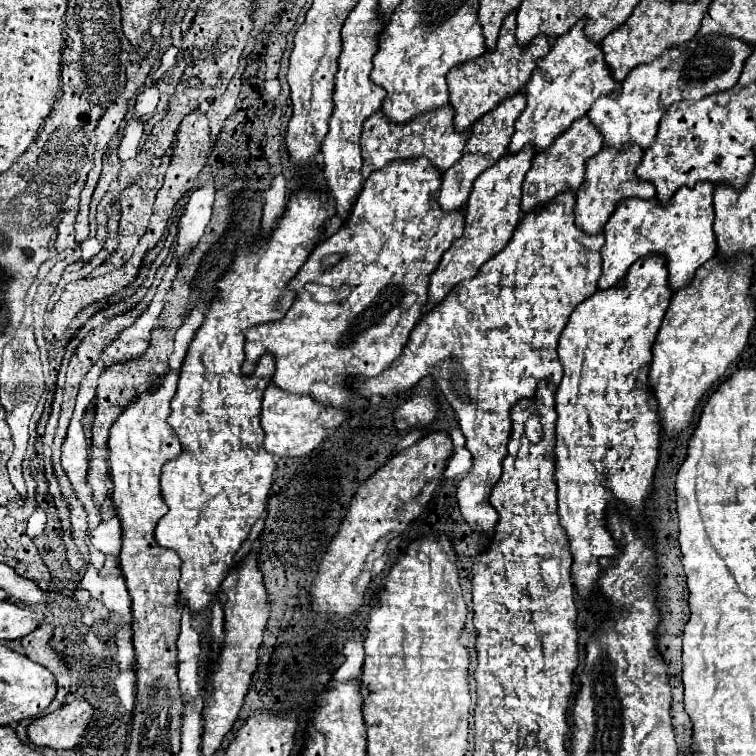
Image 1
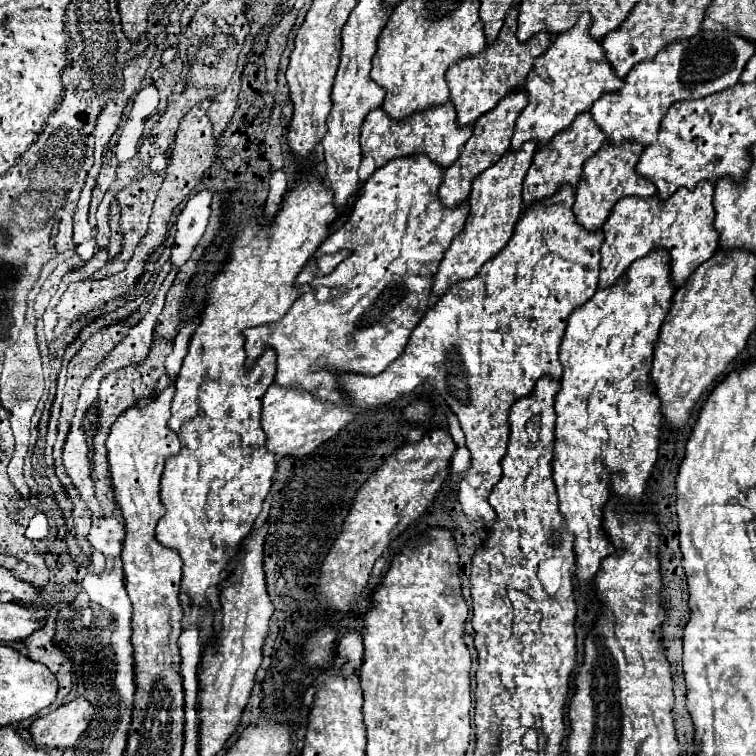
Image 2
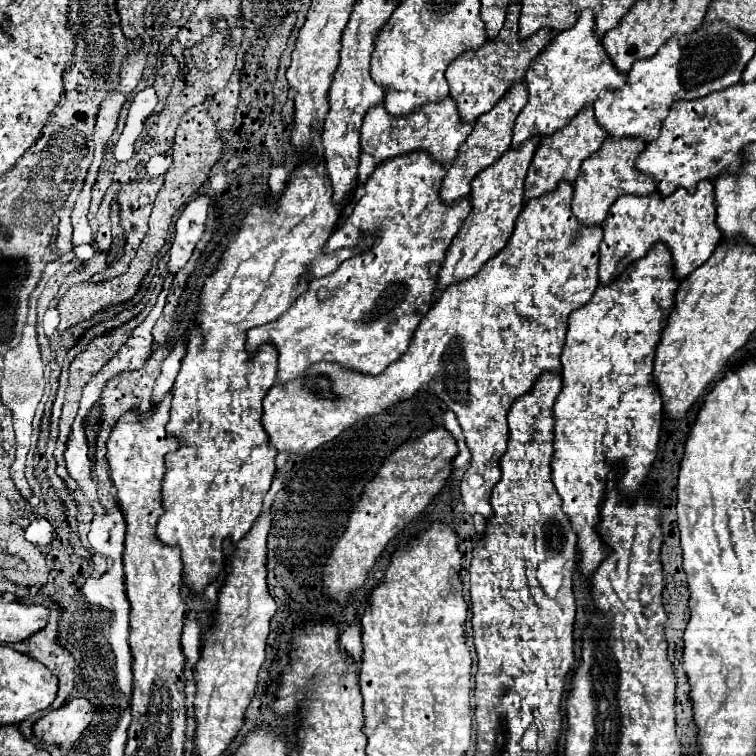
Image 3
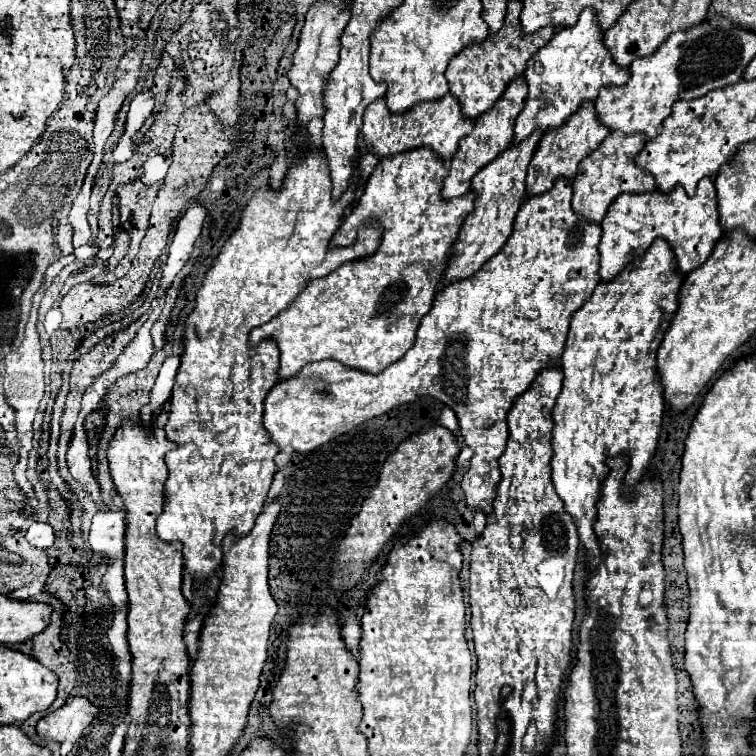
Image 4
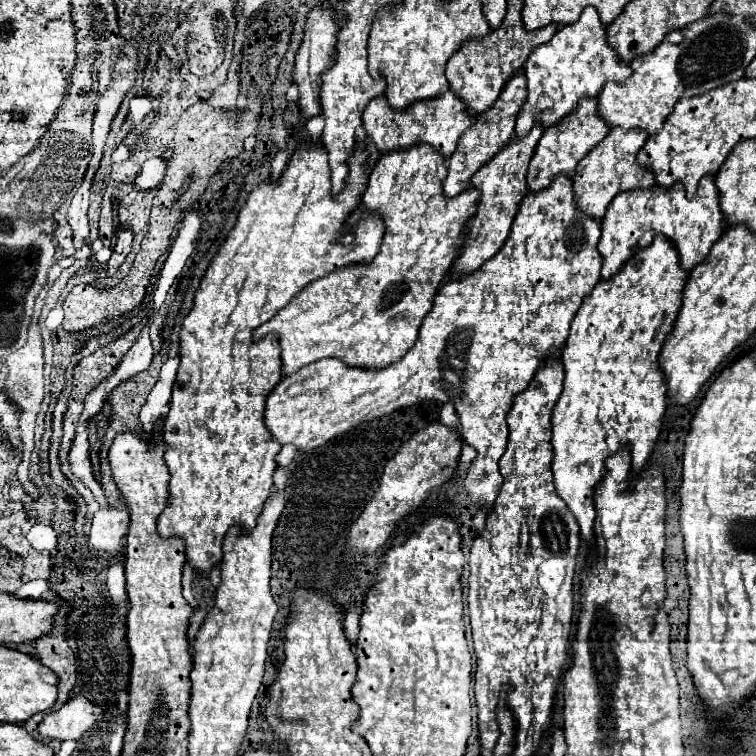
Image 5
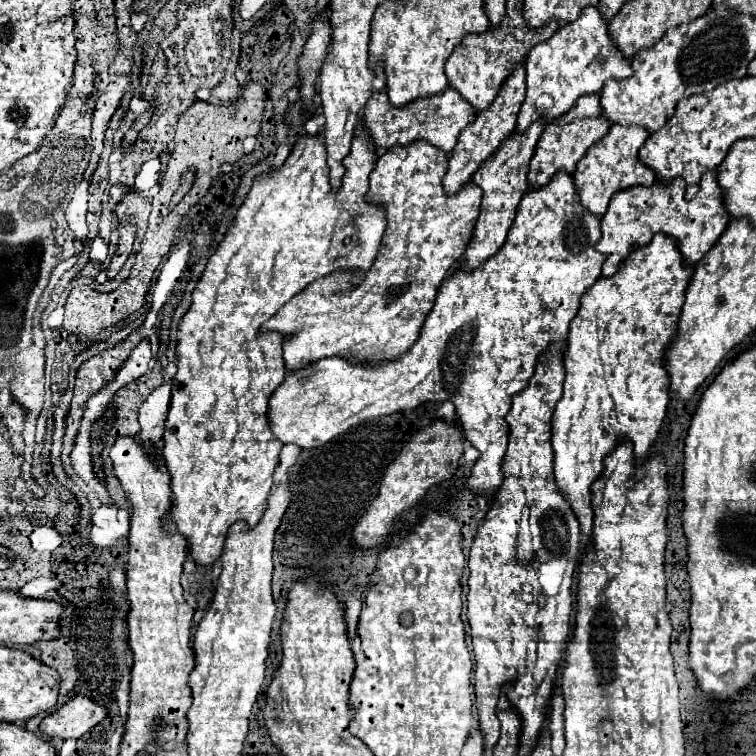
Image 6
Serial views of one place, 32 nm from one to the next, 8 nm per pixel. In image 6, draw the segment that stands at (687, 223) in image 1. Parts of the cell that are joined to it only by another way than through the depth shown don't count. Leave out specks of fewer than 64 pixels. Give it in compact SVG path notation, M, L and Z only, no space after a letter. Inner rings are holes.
M704 172L700 180L700 190L690 202L684 198L684 188L684 180L674 178L672 184L656 180L652 186L632 186L612 196L608 210L600 220L602 238L596 244L596 248L606 254L602 276L616 274L620 262L636 246L648 244L656 232L664 232L676 238L686 264L694 266L702 260L702 256L716 244L716 240L726 230L730 216L724 208L724 196L720 184L716 182L716 172Z

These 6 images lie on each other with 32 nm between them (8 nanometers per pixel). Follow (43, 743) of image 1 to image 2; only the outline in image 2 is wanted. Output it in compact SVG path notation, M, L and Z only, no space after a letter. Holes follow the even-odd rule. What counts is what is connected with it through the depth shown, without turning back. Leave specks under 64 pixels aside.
M74 698L58 710L34 720L30 734L38 746L72 748L78 736L88 728L94 708L86 698Z

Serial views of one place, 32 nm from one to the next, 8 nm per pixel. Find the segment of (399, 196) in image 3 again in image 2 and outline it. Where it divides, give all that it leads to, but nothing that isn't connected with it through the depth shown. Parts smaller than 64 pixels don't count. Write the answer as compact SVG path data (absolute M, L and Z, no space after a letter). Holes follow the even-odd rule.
M424 154L390 160L388 164L376 168L374 174L364 182L362 194L354 202L354 208L346 222L336 232L332 232L318 250L318 256L338 250L350 250L352 254L344 262L340 262L332 274L322 278L314 274L314 260L308 262L308 266L296 278L296 286L308 284L310 291L302 294L278 322L248 328L244 332L248 354L246 364L254 364L260 352L270 346L278 354L276 384L296 384L298 388L306 388L318 398L330 400L334 404L342 400L342 392L336 388L336 376L324 370L322 364L318 364L318 358L330 362L330 366L342 372L366 376L376 376L384 372L388 364L404 352L412 330L430 308L432 282L434 274L438 272L438 264L442 262L450 242L462 232L464 220L468 216L468 202L460 202L456 208L442 206L438 198L438 186L442 182L442 176L444 170L438 164L432 164L432 160L428 160L428 156Z

